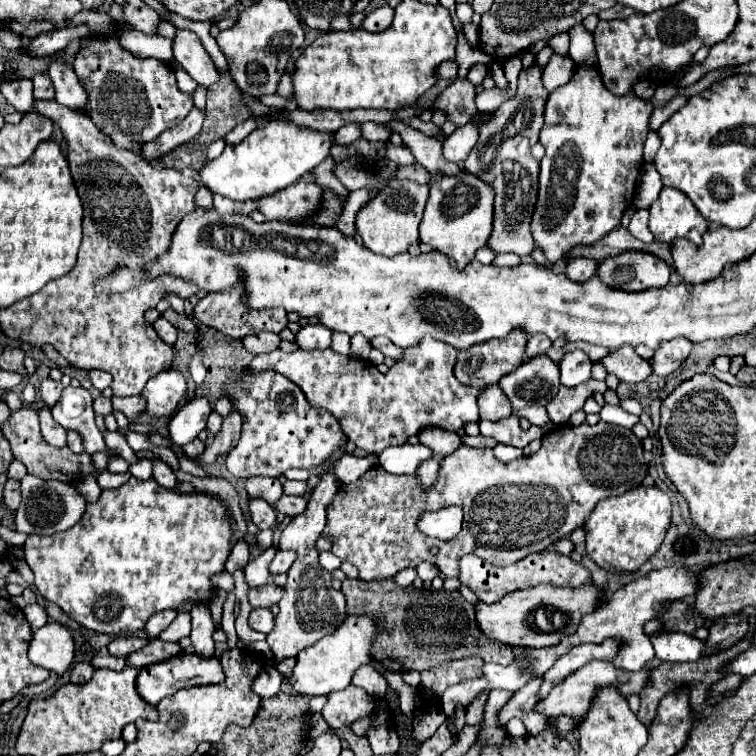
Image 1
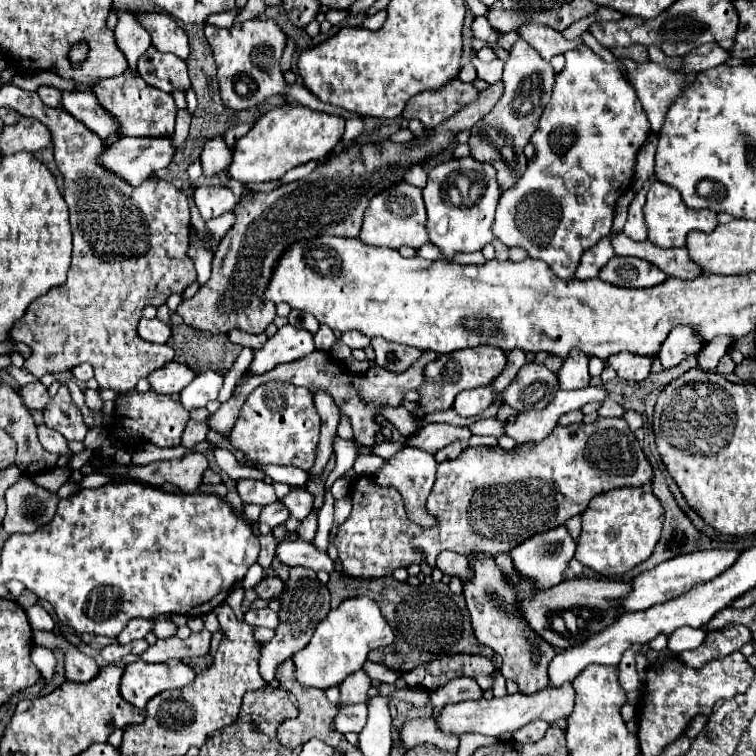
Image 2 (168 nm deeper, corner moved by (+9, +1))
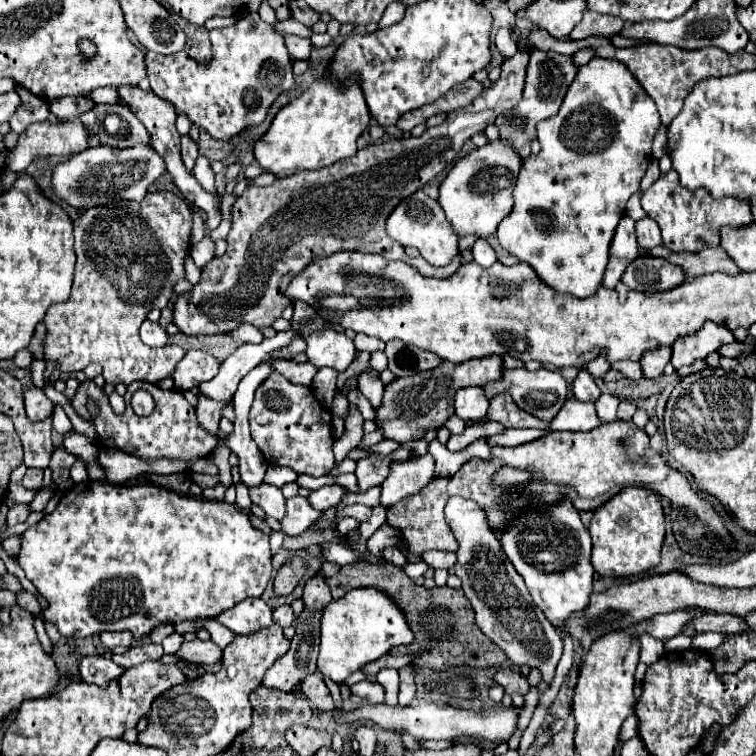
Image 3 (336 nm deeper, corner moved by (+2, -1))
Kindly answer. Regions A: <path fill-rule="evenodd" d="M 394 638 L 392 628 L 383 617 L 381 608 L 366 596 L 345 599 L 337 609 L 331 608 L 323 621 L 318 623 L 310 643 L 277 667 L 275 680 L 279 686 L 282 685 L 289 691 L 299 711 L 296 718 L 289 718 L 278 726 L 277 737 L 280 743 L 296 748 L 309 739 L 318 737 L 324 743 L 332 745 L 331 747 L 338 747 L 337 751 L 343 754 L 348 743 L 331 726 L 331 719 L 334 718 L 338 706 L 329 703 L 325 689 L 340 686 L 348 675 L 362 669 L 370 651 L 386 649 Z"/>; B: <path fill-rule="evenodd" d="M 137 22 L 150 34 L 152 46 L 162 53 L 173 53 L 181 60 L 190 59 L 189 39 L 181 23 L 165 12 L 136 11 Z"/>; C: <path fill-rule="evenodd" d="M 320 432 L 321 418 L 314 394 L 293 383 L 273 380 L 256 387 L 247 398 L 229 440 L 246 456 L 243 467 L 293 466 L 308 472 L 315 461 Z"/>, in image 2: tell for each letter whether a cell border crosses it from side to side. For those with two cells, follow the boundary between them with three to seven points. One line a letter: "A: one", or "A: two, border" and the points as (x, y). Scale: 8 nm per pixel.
A: two, border (291, 659), (294, 667), (293, 677), (298, 682), (303, 686), (317, 687), (324, 690)
B: one
C: one

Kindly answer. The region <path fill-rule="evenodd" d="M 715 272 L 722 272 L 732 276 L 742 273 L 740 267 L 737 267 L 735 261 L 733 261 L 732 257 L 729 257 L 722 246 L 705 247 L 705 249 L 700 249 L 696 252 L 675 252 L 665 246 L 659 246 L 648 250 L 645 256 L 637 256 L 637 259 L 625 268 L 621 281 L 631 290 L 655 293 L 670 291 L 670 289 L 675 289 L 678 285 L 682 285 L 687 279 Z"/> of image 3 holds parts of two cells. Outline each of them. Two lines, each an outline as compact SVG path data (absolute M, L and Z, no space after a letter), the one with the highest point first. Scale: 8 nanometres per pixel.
M659 246L648 250L647 254L652 257L662 257L666 261L678 265L685 271L687 279L715 272L732 276L742 273L740 267L737 267L735 261L729 257L722 246L705 247L696 252L675 252L665 246Z
M649 254L637 256L625 268L621 278L622 283L629 289L645 293L670 291L686 280L685 271L681 267Z

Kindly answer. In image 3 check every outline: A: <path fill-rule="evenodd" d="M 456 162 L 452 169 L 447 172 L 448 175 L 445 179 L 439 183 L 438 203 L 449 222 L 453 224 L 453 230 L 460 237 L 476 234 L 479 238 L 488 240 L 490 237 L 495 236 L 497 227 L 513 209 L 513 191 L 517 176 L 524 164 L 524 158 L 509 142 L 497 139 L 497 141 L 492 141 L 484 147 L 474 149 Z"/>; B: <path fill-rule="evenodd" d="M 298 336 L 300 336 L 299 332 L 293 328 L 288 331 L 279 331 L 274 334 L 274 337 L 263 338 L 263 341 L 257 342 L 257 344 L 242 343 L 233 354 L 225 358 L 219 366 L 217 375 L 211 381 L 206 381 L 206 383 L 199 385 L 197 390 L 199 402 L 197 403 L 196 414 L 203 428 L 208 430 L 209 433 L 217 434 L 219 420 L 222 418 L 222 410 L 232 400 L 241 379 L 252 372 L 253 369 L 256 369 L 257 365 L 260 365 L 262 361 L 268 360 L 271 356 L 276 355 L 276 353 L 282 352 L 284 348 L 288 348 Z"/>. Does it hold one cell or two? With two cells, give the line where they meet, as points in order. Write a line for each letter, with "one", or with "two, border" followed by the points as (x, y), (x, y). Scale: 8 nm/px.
A: one
B: two, border (198, 393), (202, 392), (207, 396), (227, 402)

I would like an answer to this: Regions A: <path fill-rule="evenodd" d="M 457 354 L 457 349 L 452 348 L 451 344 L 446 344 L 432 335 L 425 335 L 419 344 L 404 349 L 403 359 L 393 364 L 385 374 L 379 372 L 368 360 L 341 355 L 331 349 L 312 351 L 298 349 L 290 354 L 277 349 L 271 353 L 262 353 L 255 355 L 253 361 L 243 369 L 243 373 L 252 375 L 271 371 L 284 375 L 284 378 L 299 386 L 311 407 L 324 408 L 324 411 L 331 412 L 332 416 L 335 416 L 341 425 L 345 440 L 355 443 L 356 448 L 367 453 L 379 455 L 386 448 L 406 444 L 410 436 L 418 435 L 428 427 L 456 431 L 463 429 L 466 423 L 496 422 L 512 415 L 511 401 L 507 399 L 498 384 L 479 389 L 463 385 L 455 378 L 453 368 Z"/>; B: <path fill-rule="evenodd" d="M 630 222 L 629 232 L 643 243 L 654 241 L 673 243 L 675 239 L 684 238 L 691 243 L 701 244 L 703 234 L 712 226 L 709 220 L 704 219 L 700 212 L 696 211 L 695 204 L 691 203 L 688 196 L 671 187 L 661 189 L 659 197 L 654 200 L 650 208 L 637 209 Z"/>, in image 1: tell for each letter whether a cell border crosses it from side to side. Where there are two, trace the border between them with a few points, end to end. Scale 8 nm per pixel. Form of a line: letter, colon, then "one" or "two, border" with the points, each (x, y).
A: two, border (481, 389), (476, 399), (478, 420)
B: two, border (648, 209), (647, 225), (655, 240)

